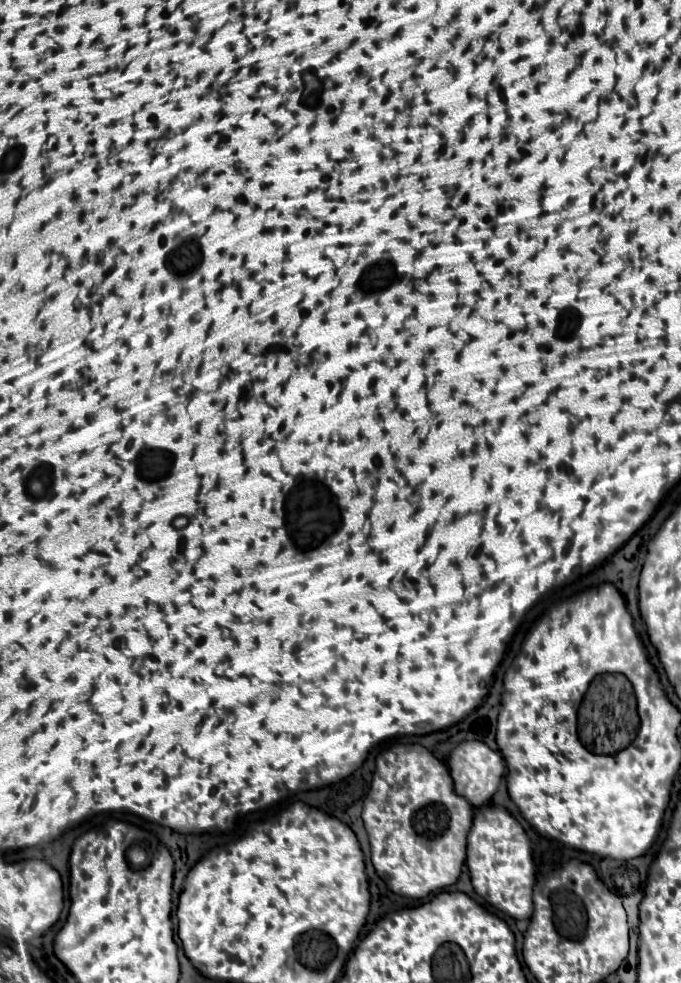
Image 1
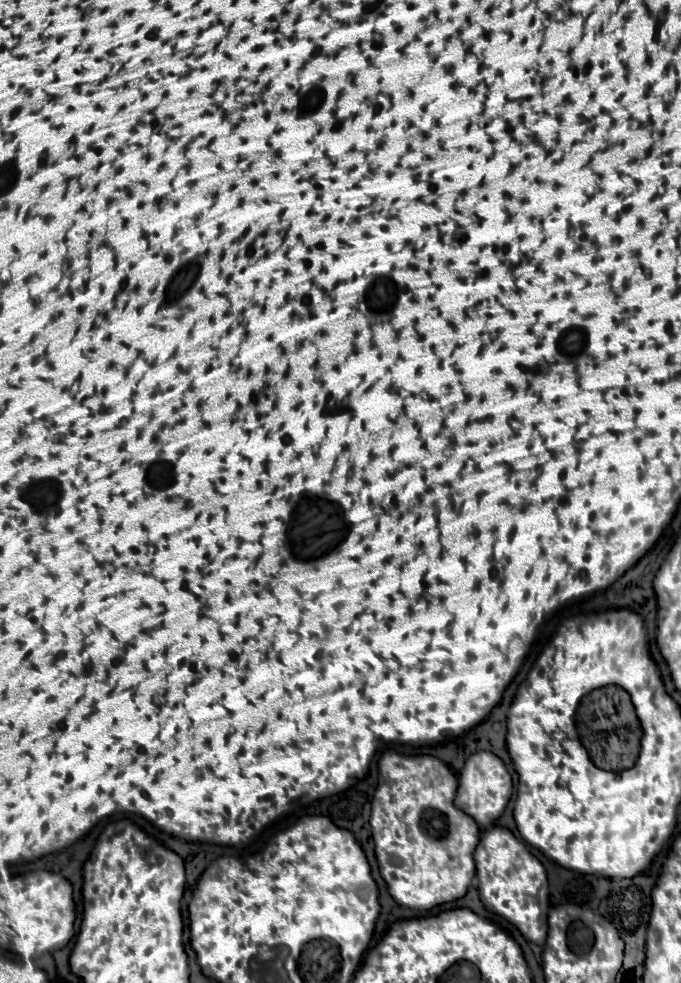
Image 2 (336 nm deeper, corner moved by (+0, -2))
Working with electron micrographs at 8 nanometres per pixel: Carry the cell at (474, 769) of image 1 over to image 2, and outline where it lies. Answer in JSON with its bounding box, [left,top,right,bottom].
[455,752,513,828]

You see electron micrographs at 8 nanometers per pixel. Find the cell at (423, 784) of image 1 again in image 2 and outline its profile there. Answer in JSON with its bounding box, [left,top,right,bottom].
[371,752,479,910]

